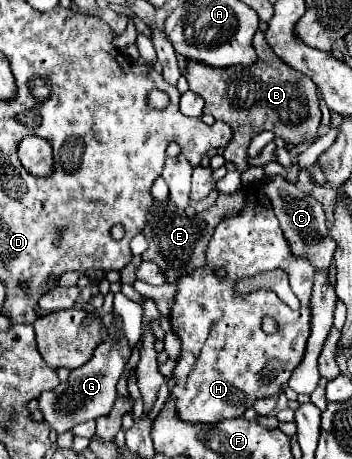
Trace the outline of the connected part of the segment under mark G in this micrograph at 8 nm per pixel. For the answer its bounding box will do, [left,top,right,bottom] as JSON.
[39,318,131,434]

